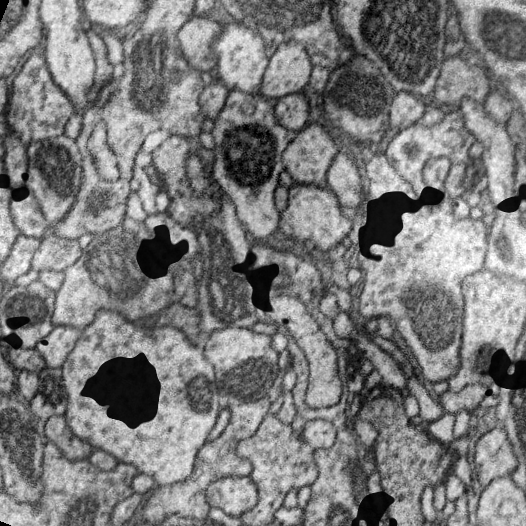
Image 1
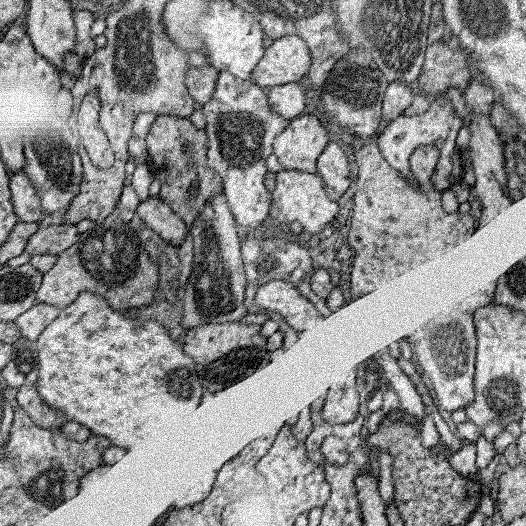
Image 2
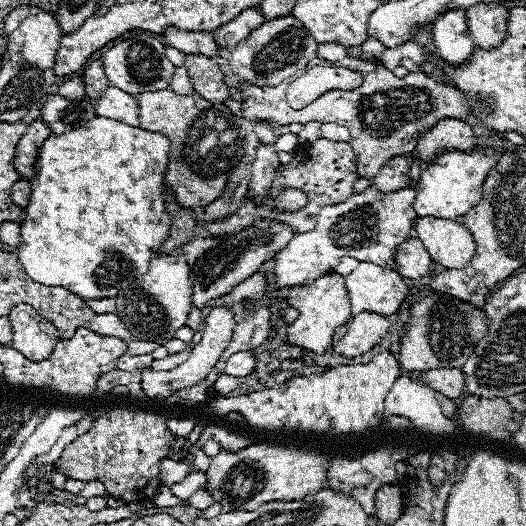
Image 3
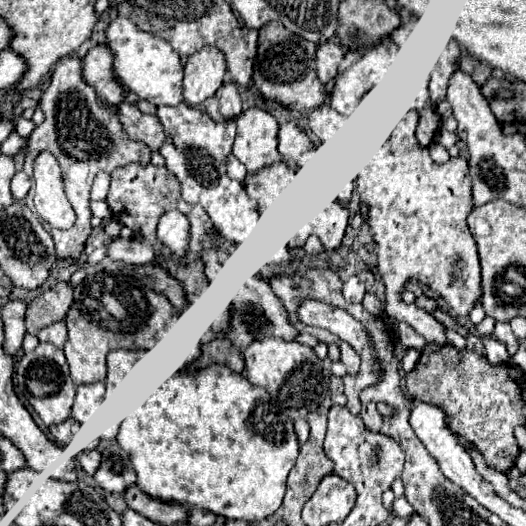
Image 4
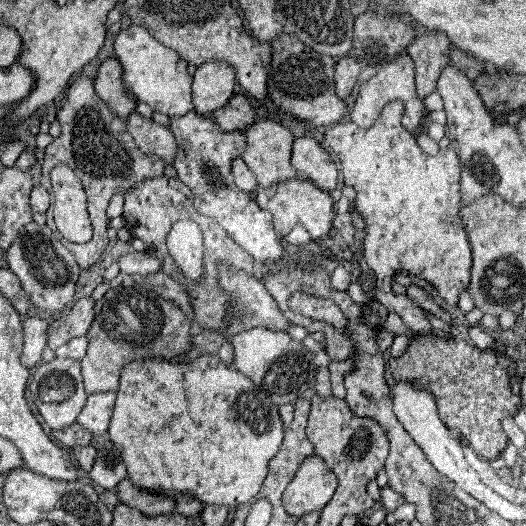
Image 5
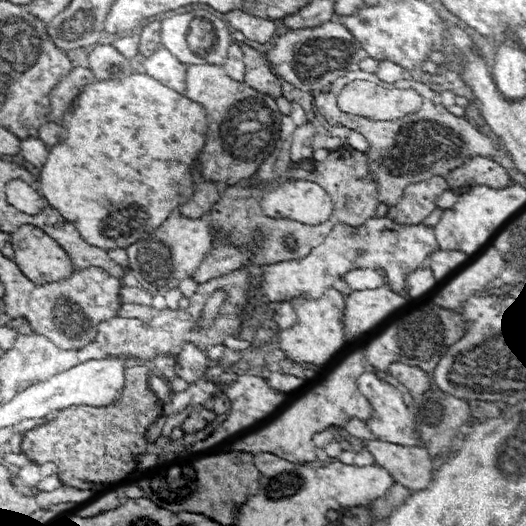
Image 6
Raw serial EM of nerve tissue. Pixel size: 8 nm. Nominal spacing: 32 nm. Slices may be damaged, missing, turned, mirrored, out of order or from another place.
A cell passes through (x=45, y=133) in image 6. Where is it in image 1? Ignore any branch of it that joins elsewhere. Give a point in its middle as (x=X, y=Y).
(x=100, y=459)

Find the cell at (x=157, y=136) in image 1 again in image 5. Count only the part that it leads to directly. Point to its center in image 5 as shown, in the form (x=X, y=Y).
(x=117, y=204)

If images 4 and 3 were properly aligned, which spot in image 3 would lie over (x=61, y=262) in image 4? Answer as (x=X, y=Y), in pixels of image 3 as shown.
(x=252, y=94)

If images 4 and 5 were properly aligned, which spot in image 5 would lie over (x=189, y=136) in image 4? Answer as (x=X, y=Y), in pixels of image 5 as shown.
(x=199, y=144)

